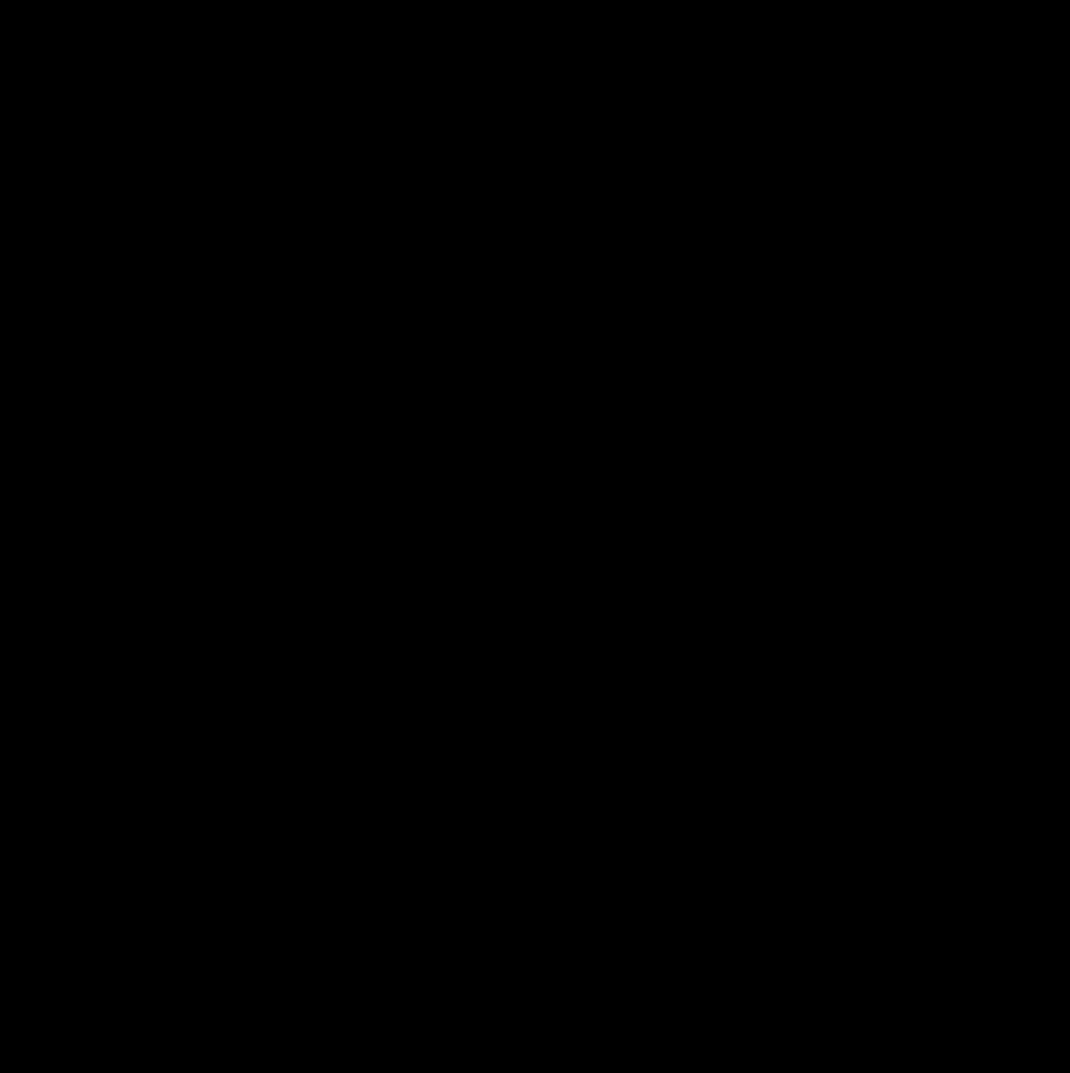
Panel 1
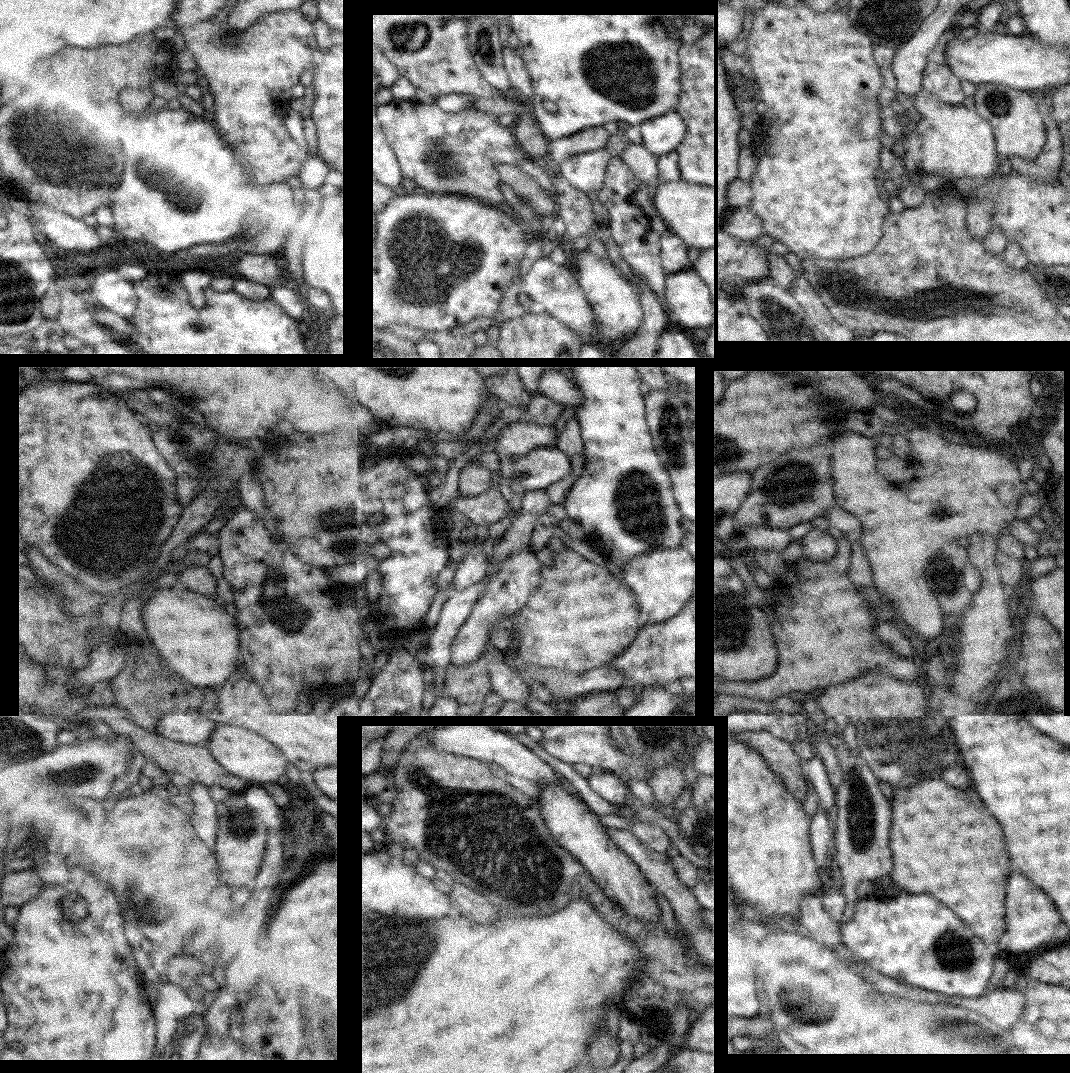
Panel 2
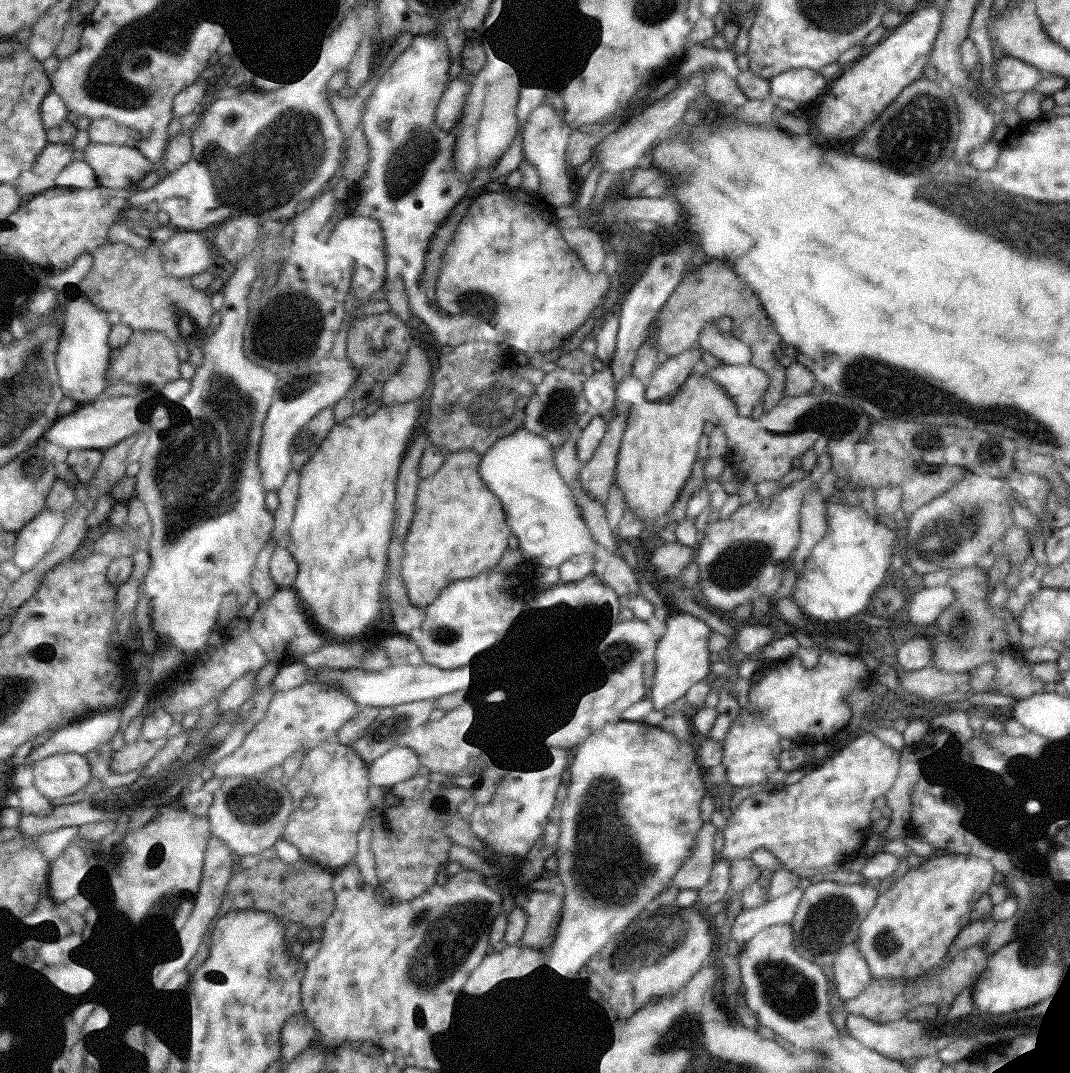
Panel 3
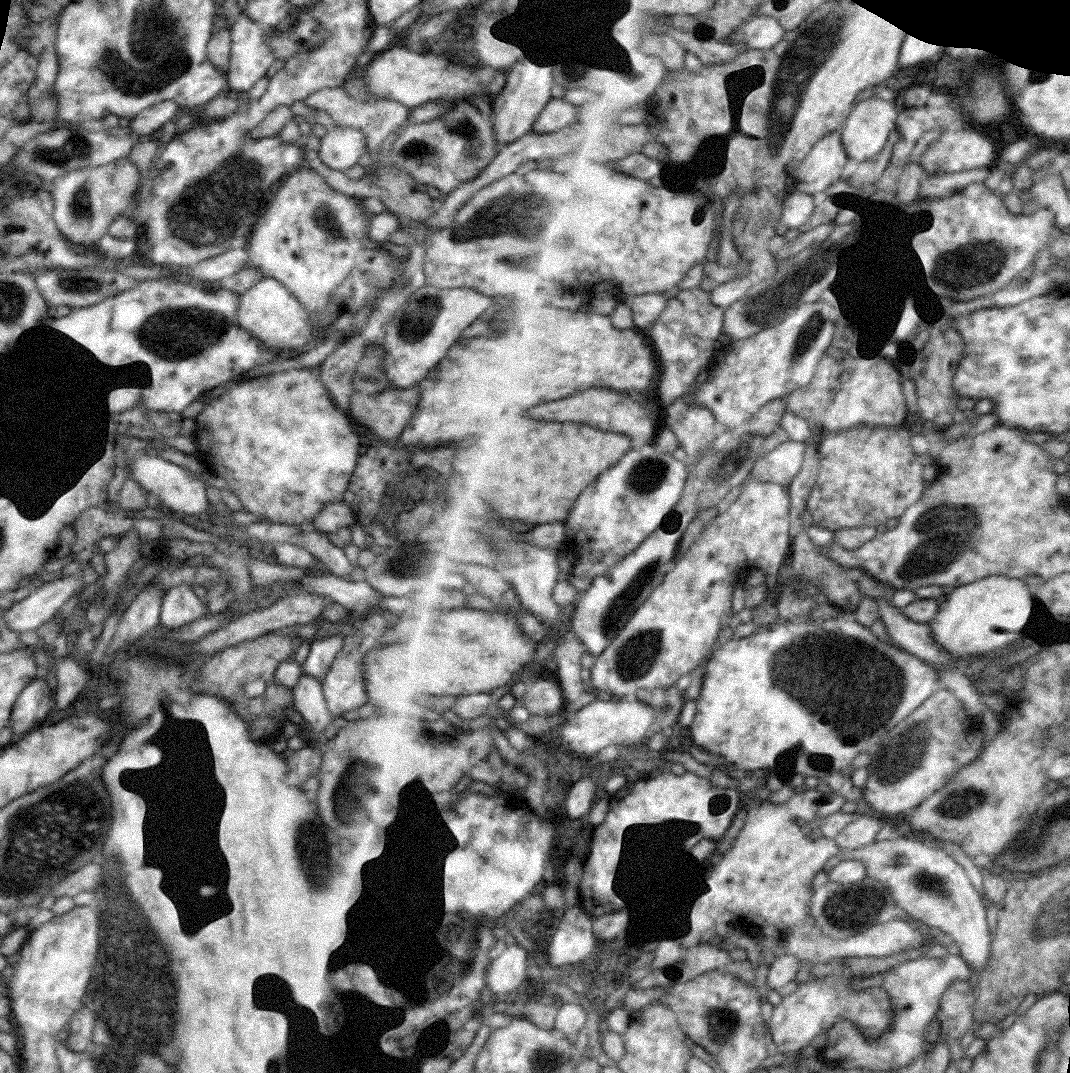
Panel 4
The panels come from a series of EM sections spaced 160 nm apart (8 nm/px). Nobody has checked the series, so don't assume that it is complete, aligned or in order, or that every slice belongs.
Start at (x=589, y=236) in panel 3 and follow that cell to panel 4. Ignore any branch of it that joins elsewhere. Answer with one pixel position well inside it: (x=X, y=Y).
(x=333, y=557)

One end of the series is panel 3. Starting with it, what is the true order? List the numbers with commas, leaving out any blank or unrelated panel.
3, 4, 2

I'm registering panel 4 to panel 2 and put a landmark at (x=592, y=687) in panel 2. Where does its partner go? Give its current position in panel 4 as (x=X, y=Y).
(x=345, y=418)

